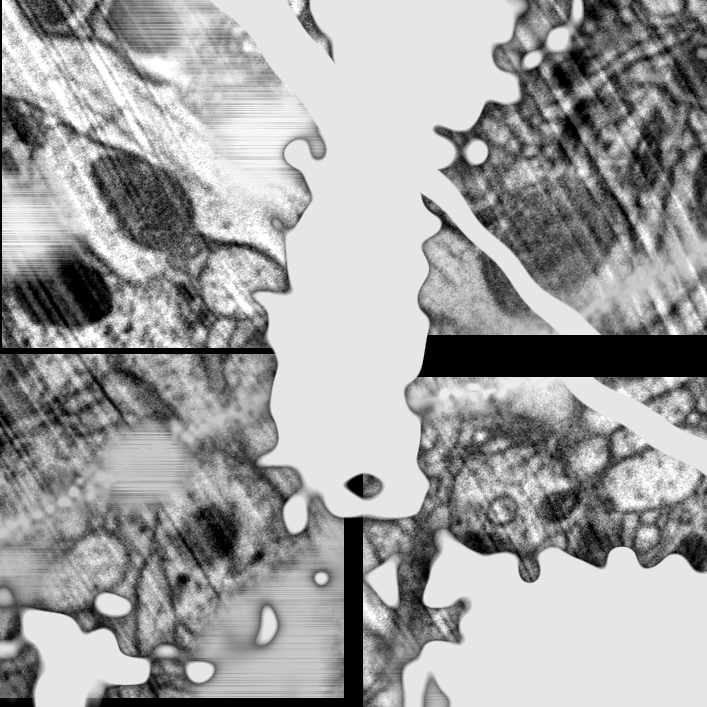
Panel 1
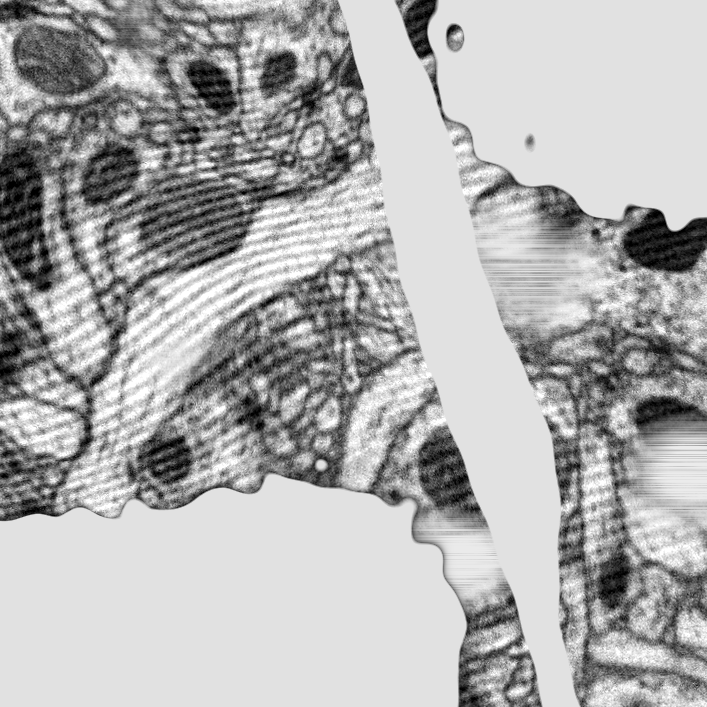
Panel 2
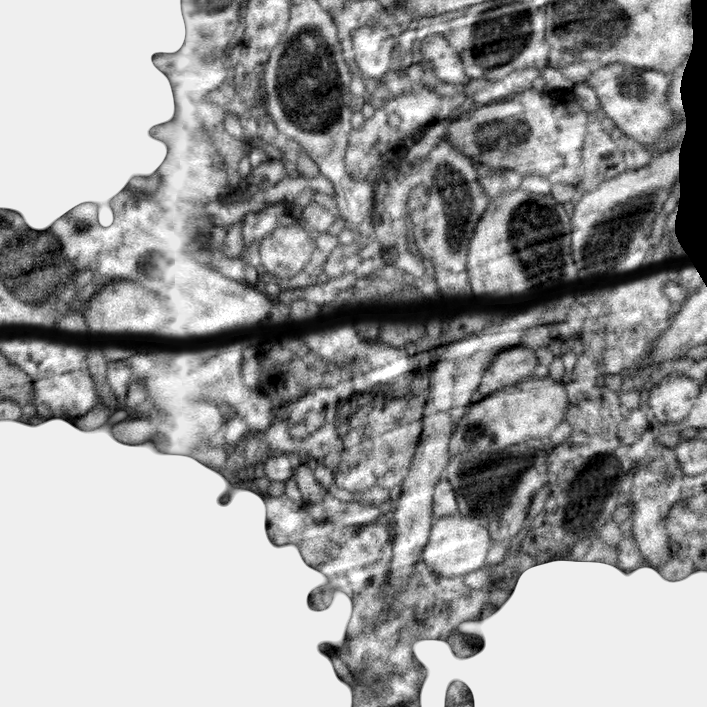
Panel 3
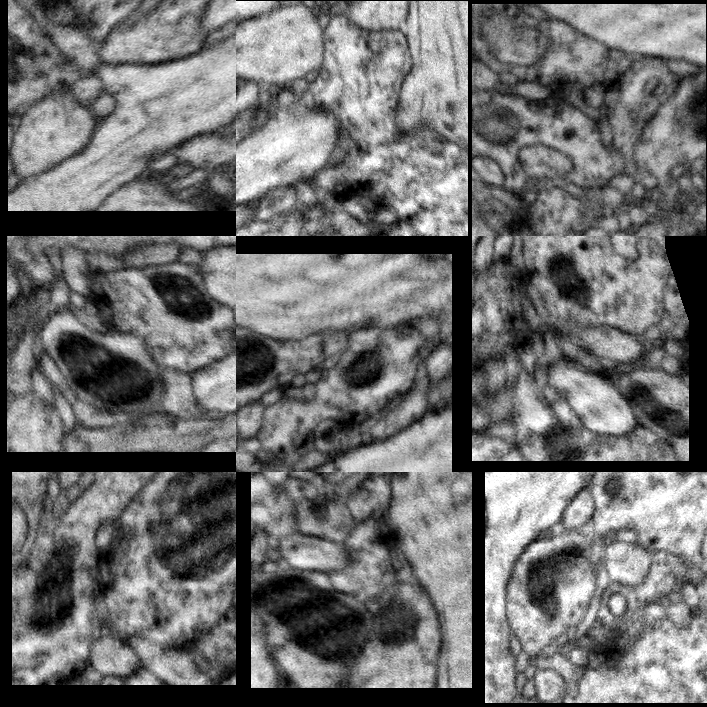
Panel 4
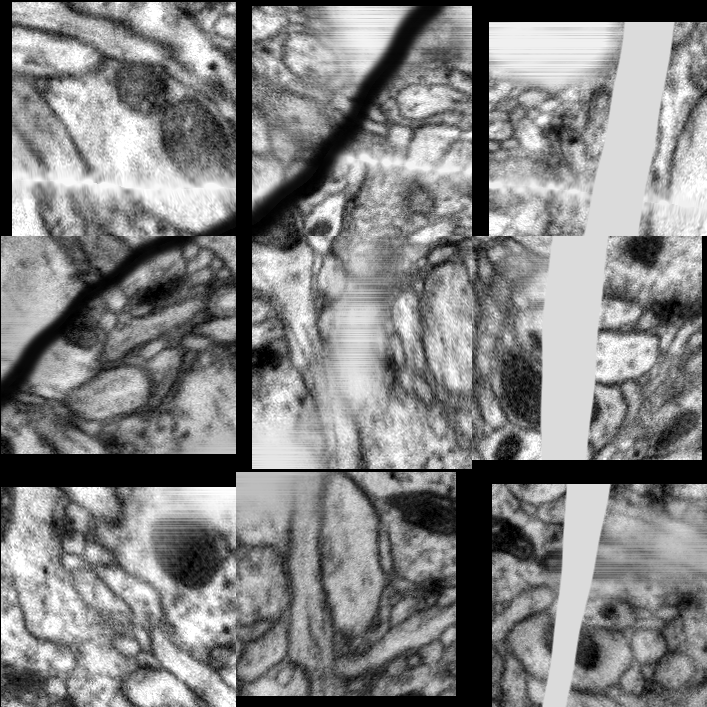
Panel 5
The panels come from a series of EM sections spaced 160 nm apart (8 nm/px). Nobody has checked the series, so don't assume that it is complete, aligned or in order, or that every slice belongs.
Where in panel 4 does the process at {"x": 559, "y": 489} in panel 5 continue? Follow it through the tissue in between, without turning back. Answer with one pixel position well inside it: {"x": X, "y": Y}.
{"x": 627, "y": 564}

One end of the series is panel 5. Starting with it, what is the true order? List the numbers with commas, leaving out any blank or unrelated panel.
5, 3, 1, 2, 4

